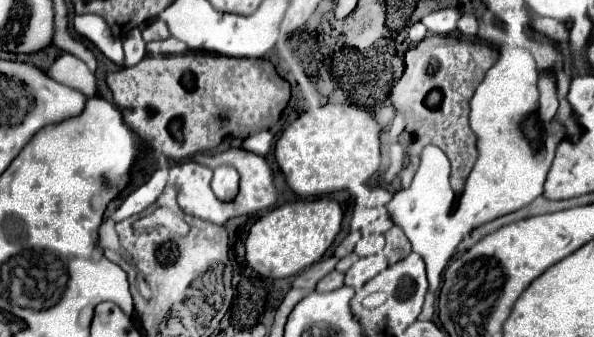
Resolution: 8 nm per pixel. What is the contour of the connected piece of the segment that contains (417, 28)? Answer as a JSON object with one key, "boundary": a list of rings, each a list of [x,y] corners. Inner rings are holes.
{"boundary":[[[417,21],[417,23],[413,23],[407,31],[409,31],[409,39],[411,39],[411,43],[413,43],[413,45],[417,45],[417,43],[427,35],[425,25],[423,25],[423,23],[419,23],[419,21]]]}

